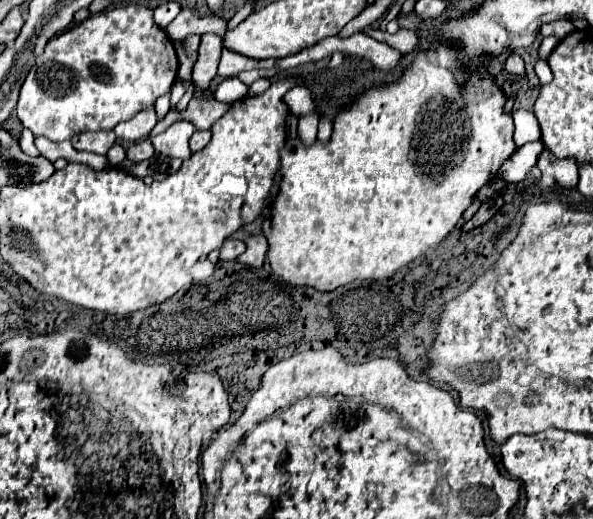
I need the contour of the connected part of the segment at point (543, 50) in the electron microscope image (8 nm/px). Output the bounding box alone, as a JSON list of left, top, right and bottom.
[538,35,559,60]

